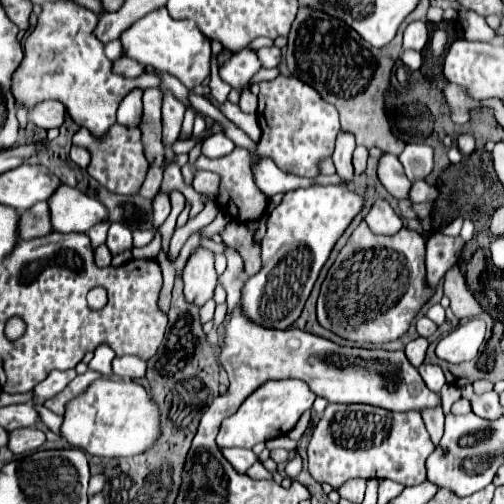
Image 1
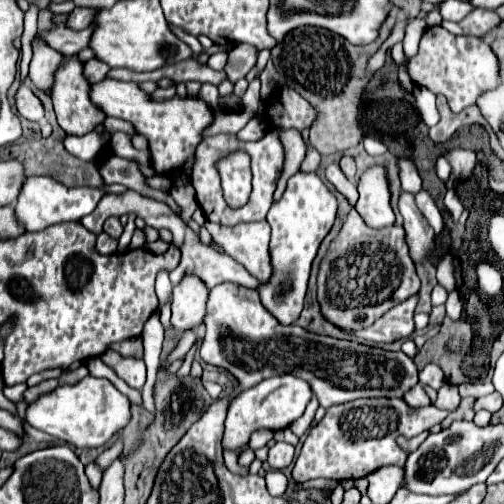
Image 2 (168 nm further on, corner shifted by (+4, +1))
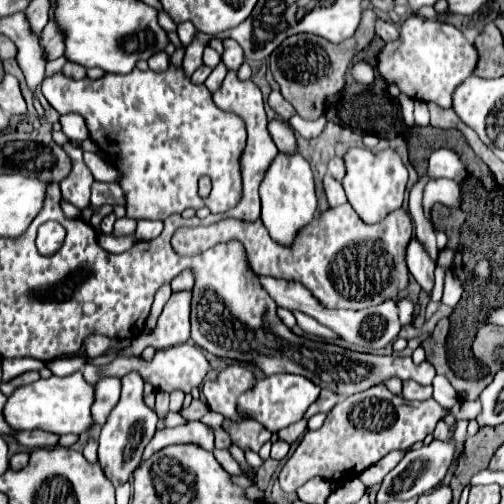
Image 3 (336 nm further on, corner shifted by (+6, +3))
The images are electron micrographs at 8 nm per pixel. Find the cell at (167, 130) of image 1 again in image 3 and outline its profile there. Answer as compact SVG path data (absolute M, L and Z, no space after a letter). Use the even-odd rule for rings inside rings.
M67 114L59 118L61 122L61 132L69 138L69 140L87 140L89 132L85 128L85 120L79 114Z

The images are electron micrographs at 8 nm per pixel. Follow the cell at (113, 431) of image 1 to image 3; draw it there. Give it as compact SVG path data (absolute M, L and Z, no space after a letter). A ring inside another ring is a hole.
M81 372L69 376L39 378L33 384L13 390L3 408L3 418L11 430L47 430L55 434L83 434L93 426L91 404L95 402L95 388L85 382Z

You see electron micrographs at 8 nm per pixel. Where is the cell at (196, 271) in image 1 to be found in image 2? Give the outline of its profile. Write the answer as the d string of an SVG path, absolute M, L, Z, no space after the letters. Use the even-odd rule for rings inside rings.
M195 274L183 276L183 280L173 288L173 302L171 302L171 326L175 330L197 328L205 316L205 304L209 298L209 288L195 278Z

